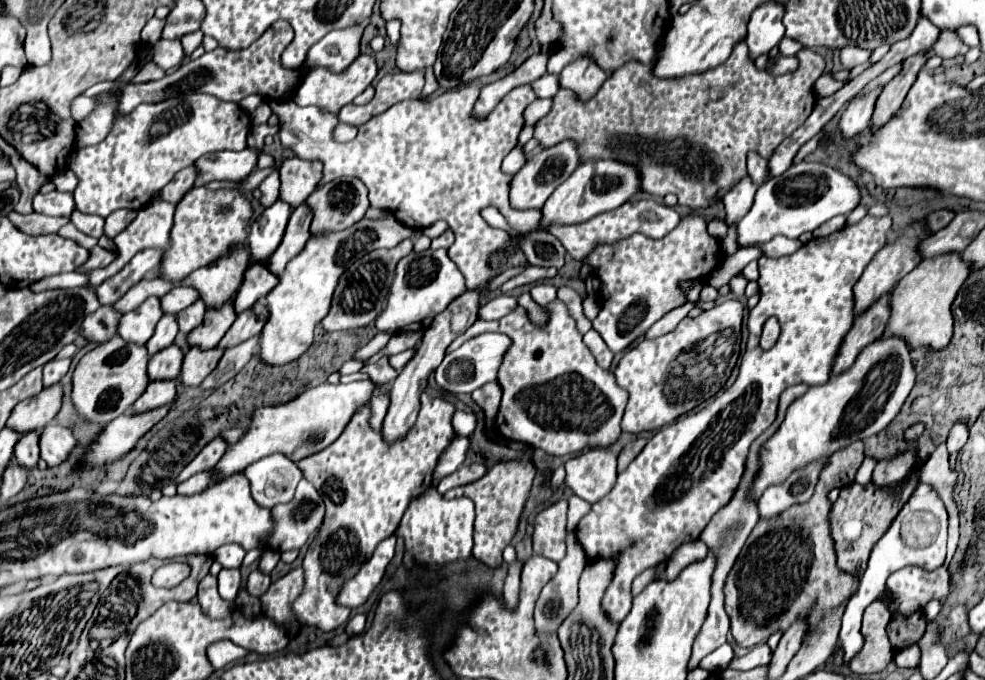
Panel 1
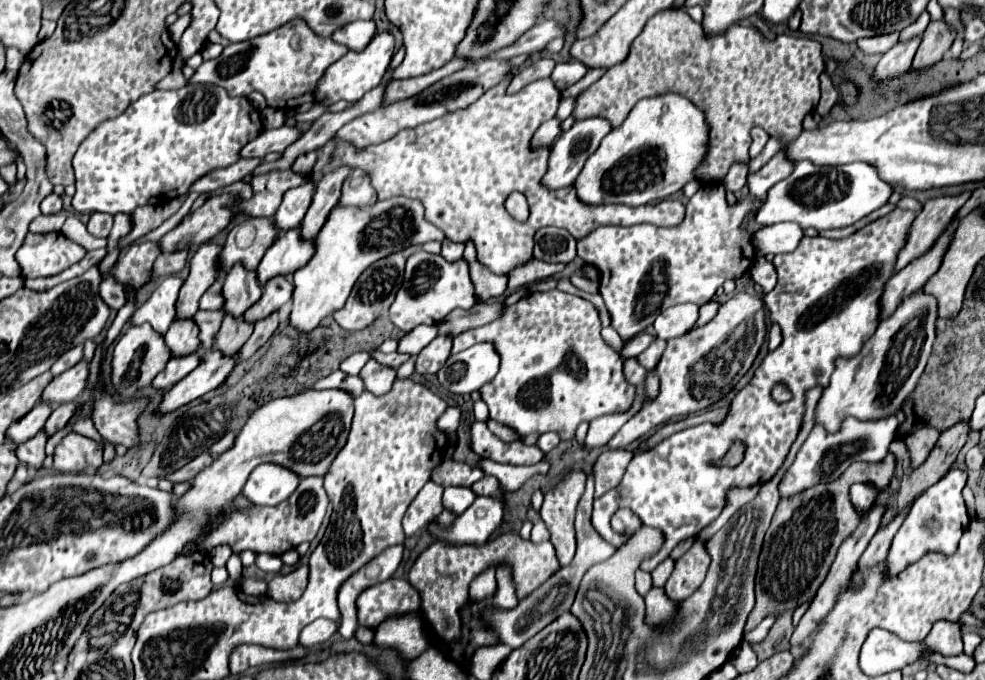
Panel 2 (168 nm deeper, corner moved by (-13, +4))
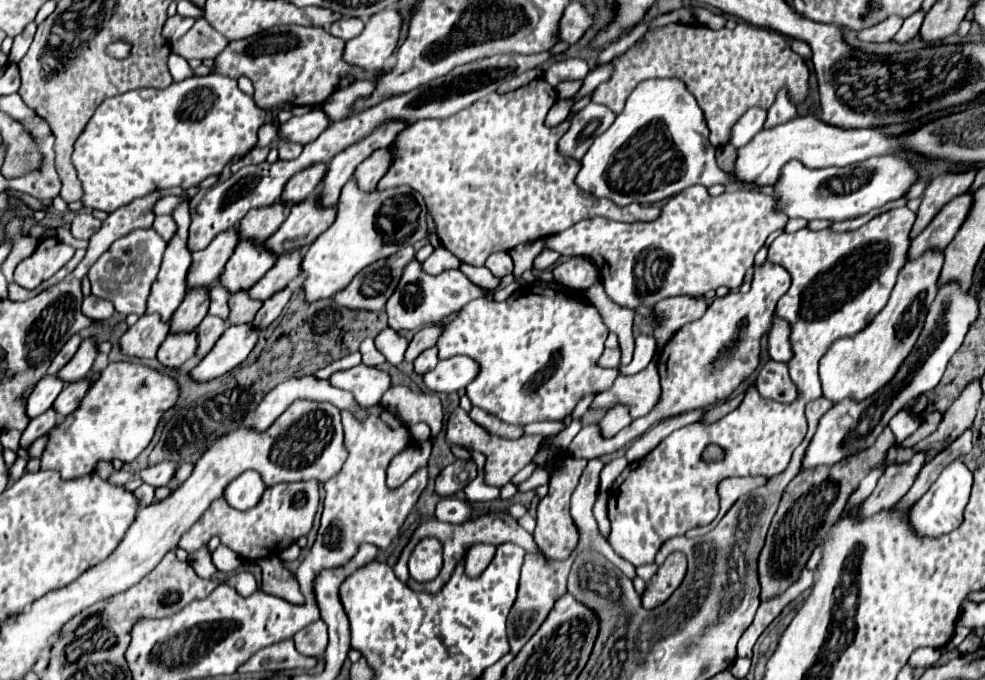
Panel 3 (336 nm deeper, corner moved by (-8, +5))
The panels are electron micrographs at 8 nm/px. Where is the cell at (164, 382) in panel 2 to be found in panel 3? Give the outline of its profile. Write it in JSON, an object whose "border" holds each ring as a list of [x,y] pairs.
{"border":[[[179,332],[179,334],[169,334],[163,340],[163,346],[159,346],[159,362],[169,368],[179,368],[183,362],[193,356],[197,350],[197,332]]]}

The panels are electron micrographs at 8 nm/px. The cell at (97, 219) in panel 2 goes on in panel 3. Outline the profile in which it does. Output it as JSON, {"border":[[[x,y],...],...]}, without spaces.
{"border":[[[81,212],[71,222],[71,234],[77,240],[89,240],[99,230],[99,226],[101,226],[101,222],[97,218],[93,218],[91,212]]]}

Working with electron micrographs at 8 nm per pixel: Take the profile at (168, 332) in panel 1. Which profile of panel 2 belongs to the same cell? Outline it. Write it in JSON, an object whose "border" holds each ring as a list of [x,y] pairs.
{"border":[[[200,245],[200,249],[190,259],[190,275],[180,289],[176,303],[176,319],[192,317],[198,311],[198,299],[218,277],[218,245]]]}

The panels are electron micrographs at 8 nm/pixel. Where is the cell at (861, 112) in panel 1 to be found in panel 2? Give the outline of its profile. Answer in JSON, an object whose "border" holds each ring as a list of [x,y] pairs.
{"border":[[[914,37],[910,41],[896,43],[890,51],[886,51],[874,69],[874,81],[882,85],[890,79],[904,75],[912,65],[918,45],[920,45],[920,37]]]}

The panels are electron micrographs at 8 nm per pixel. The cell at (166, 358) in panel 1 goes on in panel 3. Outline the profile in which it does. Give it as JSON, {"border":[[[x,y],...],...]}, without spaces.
{"border":[[[211,286],[187,290],[185,300],[171,318],[171,332],[191,332],[201,324],[209,310],[209,290]]]}

